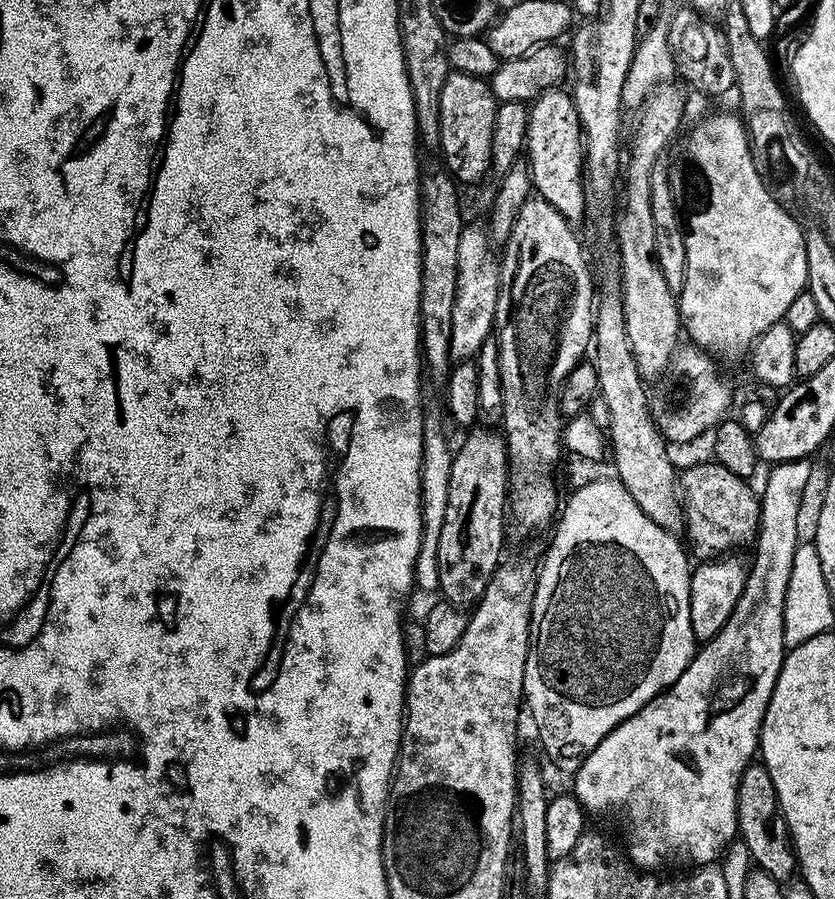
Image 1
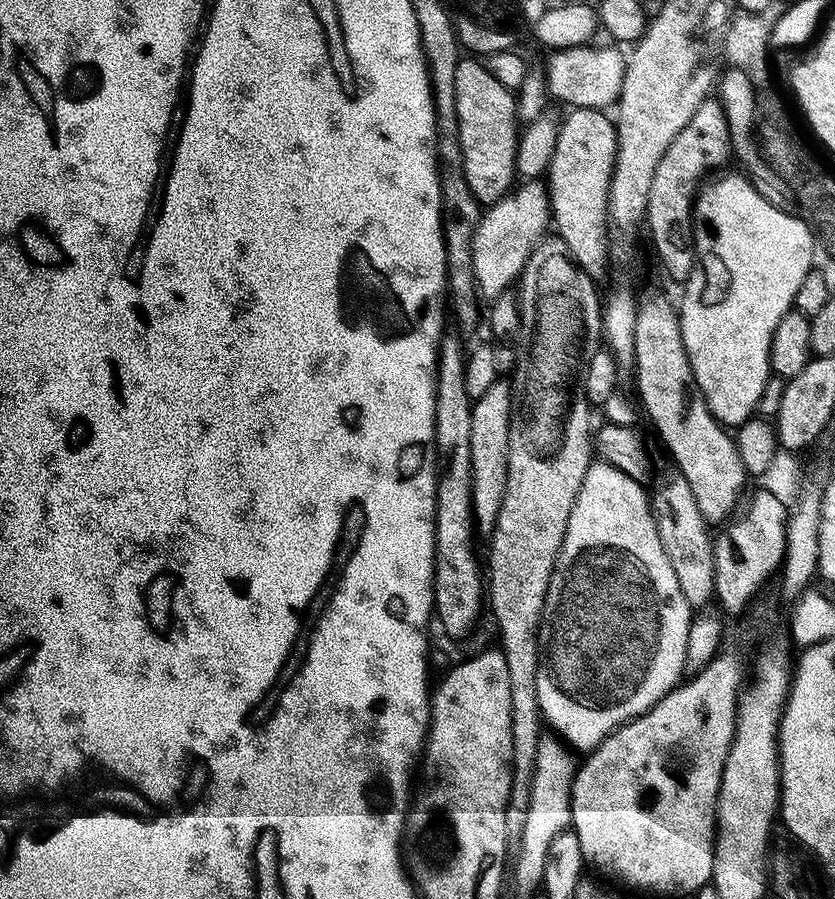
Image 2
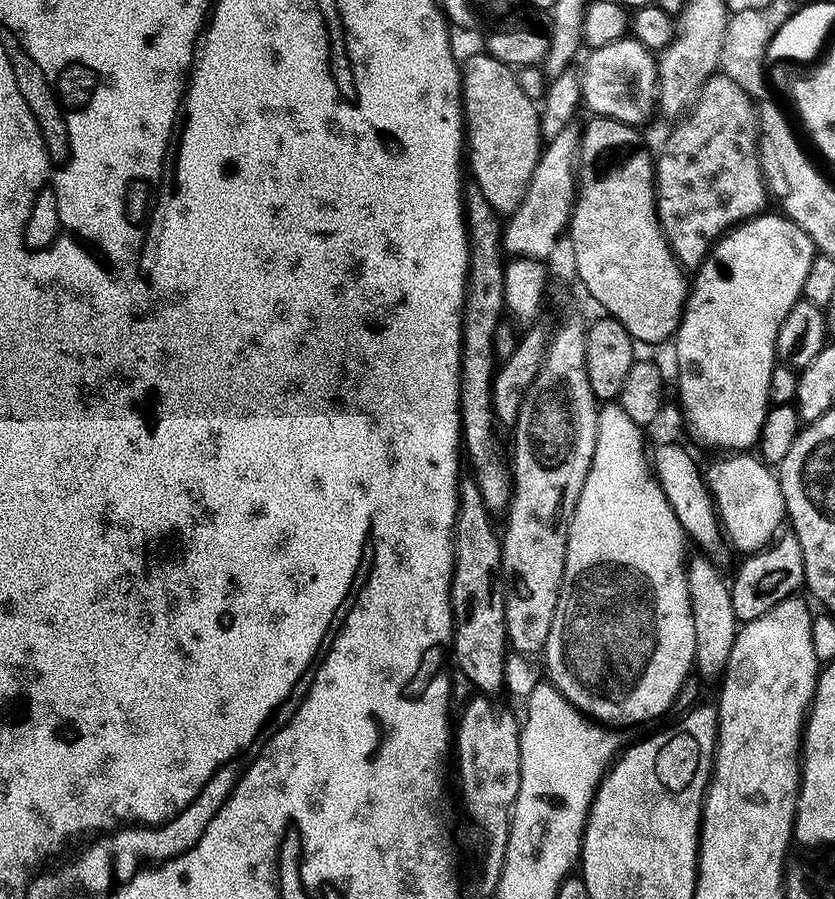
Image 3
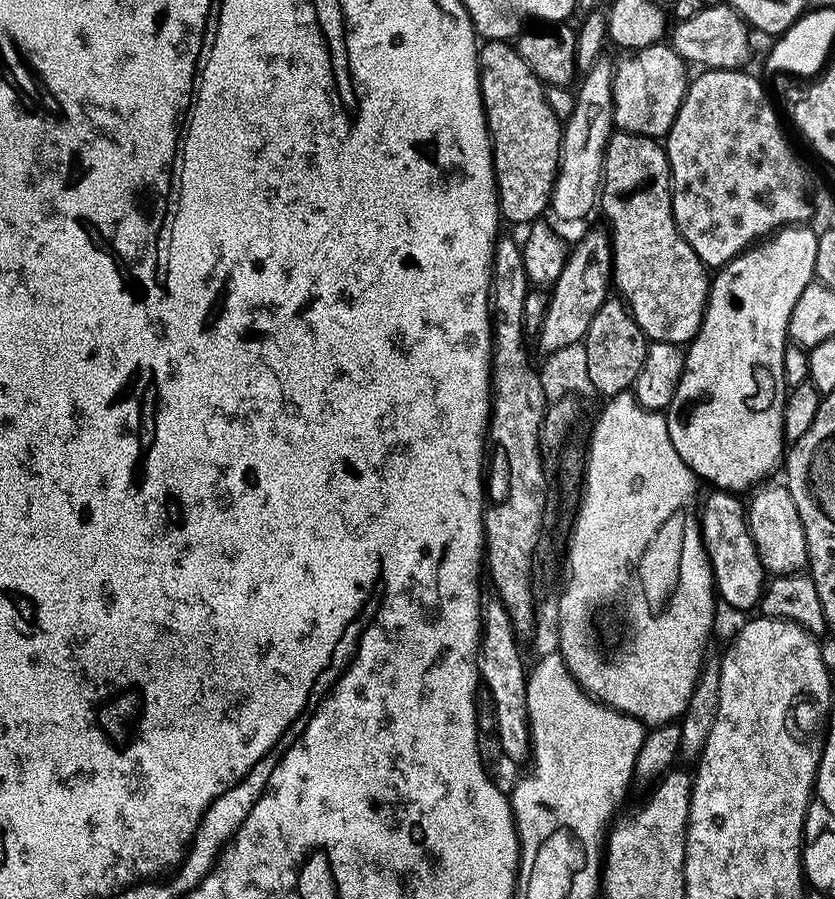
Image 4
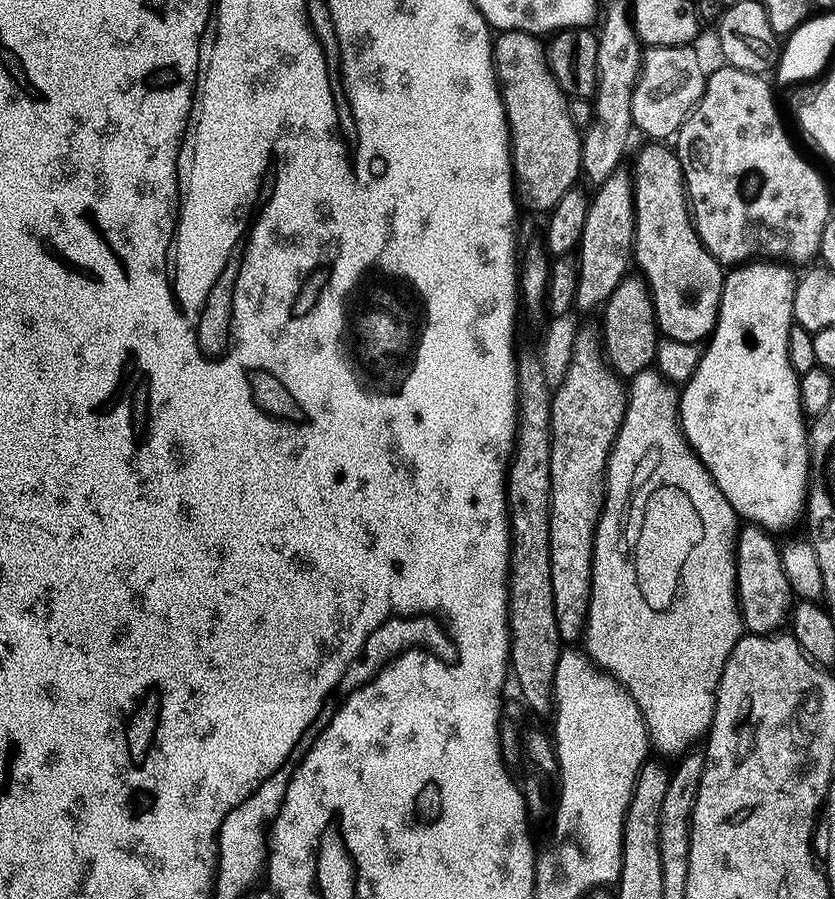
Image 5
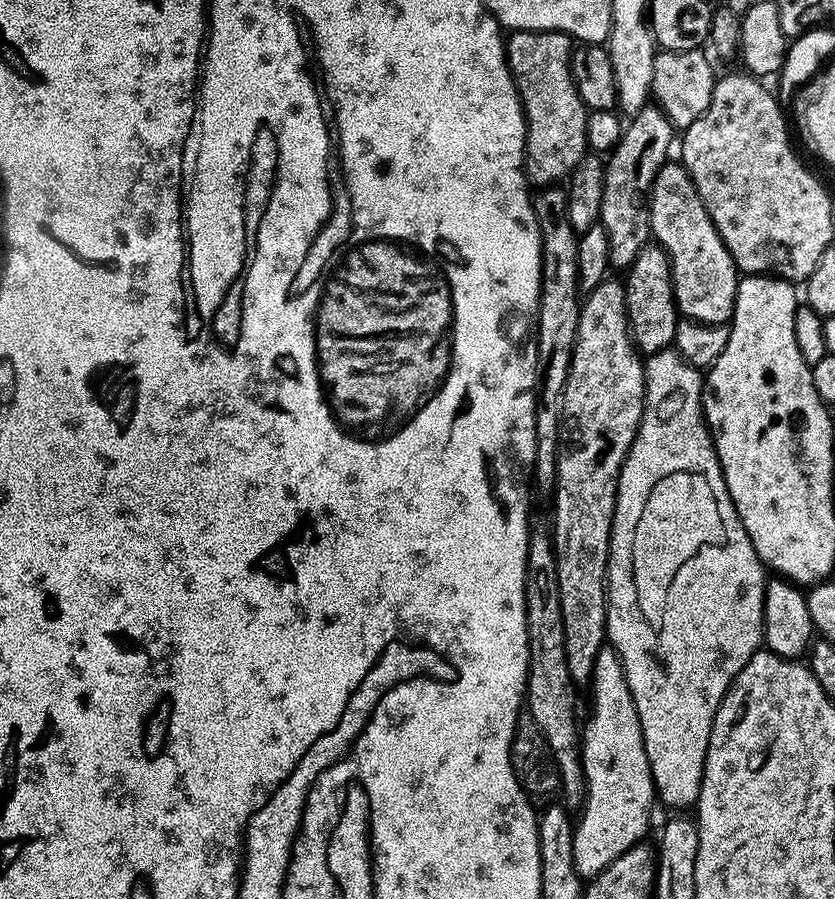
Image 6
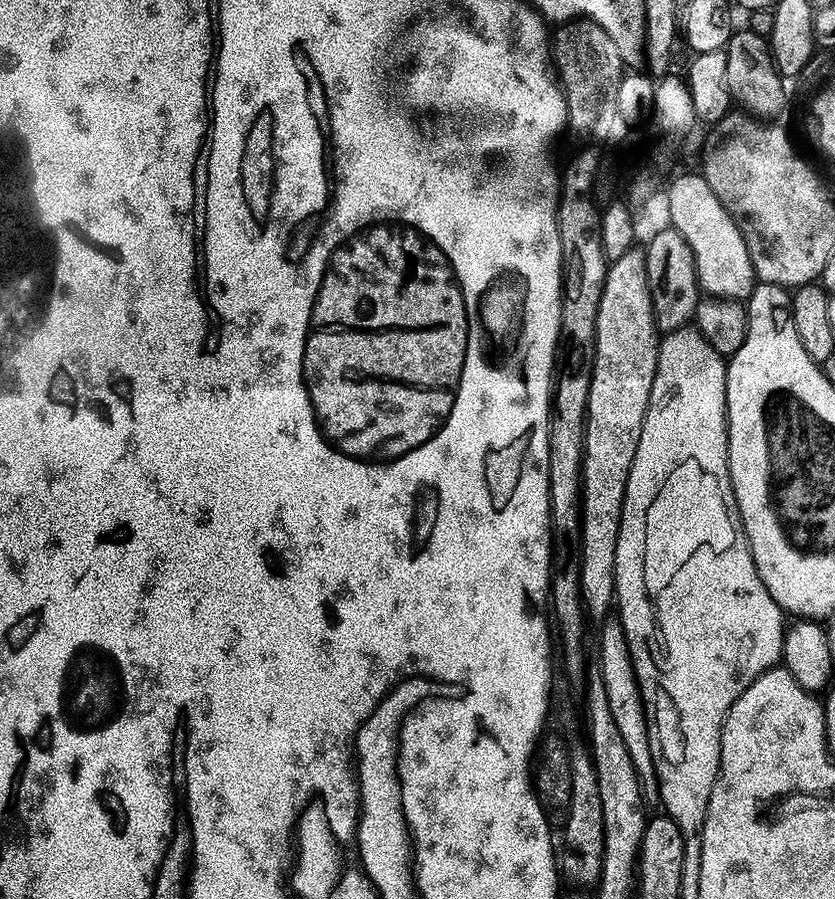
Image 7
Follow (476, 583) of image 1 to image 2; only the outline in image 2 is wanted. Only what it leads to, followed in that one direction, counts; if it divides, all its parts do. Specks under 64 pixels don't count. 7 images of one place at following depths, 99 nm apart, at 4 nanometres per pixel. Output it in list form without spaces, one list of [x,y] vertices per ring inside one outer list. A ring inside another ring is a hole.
[[[497,378],[481,397],[474,400],[470,418],[470,454],[472,455],[472,518],[477,533],[488,534],[496,526],[502,510],[508,481],[508,447],[512,417],[513,385]]]

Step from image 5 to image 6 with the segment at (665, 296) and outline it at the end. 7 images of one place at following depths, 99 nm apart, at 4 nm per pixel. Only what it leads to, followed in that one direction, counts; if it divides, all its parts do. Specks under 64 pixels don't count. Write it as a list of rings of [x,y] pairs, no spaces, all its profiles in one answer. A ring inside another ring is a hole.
[[[665,163],[656,176],[652,187],[650,207],[652,209],[652,236],[668,253],[668,260],[672,264],[672,289],[676,295],[676,307],[681,317],[709,325],[727,325],[732,318],[732,311],[736,305],[736,291],[742,276],[736,267],[730,250],[722,242],[722,238],[709,214],[707,206],[700,200],[687,168],[683,163]]]

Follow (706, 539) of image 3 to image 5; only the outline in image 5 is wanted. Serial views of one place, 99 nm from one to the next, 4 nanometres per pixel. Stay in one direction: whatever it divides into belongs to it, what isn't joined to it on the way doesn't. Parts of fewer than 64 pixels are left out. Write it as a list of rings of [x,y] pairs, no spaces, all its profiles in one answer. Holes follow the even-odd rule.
[[[743,525],[736,538],[736,592],[740,603],[740,615],[745,629],[751,635],[775,633],[794,604],[794,593],[782,566],[780,548],[765,529],[756,525]]]

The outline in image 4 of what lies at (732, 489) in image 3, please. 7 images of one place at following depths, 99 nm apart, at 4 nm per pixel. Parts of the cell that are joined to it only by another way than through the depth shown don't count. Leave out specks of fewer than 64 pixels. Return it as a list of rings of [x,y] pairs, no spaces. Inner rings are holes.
[[[783,483],[767,484],[757,487],[751,493],[752,501],[747,501],[748,530],[753,536],[754,546],[765,573],[773,577],[790,576],[807,569],[806,536],[798,518],[798,506],[794,506],[794,498],[790,498],[787,487]]]

